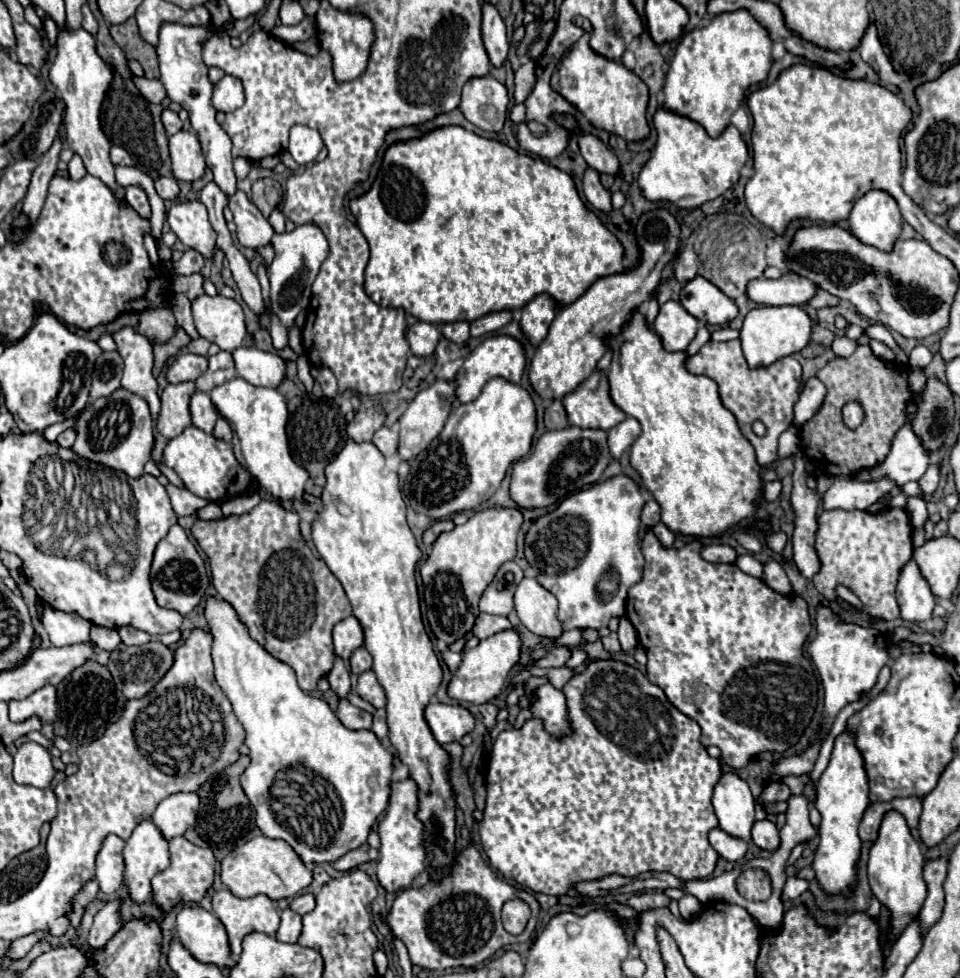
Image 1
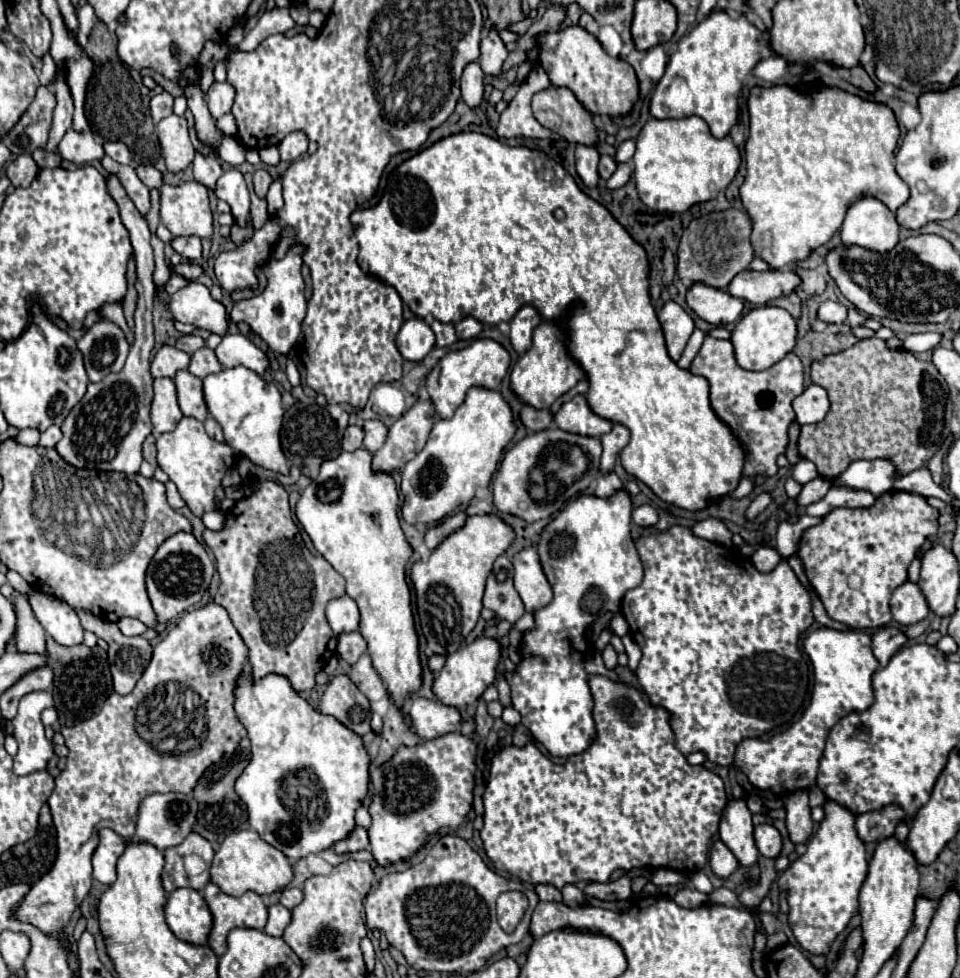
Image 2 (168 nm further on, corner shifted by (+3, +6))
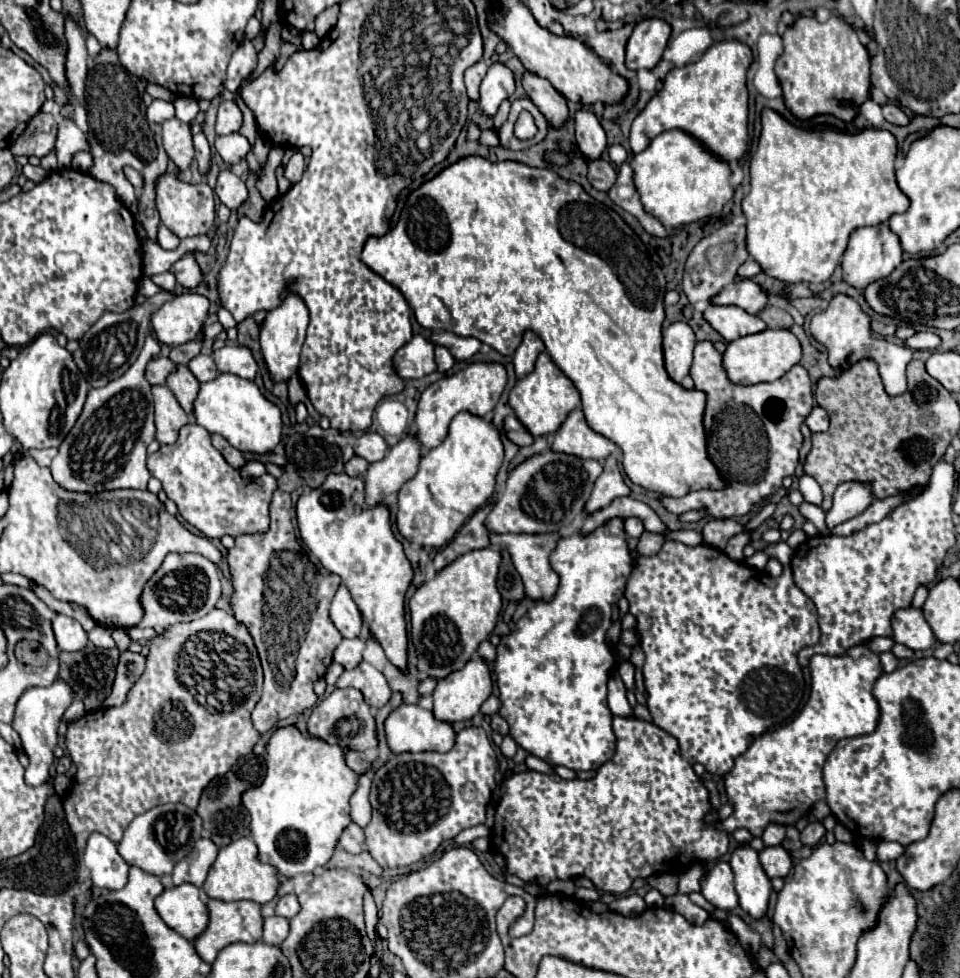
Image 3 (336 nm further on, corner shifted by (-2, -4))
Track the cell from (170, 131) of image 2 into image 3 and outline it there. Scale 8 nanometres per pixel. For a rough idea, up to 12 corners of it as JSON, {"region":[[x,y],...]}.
{"region":[[162,123],[164,149],[180,171],[194,159],[190,125]]}

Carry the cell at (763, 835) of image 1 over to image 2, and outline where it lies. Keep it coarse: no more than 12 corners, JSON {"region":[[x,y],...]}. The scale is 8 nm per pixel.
{"region":[[771,823],[755,827],[763,857],[777,857],[781,835]]}

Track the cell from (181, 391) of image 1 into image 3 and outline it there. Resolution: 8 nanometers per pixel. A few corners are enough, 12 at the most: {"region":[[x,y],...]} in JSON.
{"region":[[154,385],[156,439],[176,443],[190,423],[166,385]]}

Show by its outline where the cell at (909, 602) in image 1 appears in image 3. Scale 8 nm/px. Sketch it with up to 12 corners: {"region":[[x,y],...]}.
{"region":[[898,609],[894,641],[930,649],[934,633],[920,609]]}

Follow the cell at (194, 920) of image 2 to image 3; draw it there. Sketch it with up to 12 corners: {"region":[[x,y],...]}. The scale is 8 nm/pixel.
{"region":[[168,885],[154,901],[162,921],[188,941],[208,925],[196,885]]}

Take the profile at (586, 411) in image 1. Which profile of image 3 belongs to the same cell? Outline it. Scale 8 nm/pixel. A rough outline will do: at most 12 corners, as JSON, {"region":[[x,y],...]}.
{"region":[[582,409],[566,417],[550,449],[604,461],[616,445],[590,429]]}

